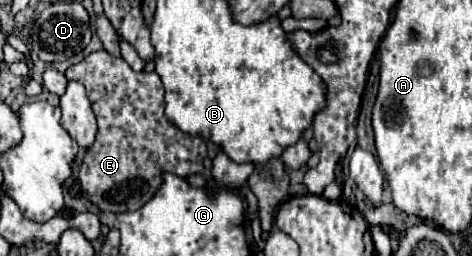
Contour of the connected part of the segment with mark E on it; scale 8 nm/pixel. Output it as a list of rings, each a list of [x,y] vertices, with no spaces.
[[[105,50],[91,52],[83,58],[83,62],[71,66],[65,76],[69,80],[77,80],[85,86],[89,100],[93,102],[93,112],[97,116],[99,132],[95,136],[93,146],[87,148],[85,158],[79,168],[79,184],[83,196],[99,206],[103,212],[123,212],[141,208],[159,188],[161,172],[173,172],[177,176],[199,174],[203,172],[203,160],[207,156],[207,148],[201,136],[181,132],[173,122],[165,118],[165,88],[157,72],[133,72],[123,58],[111,56]]]

